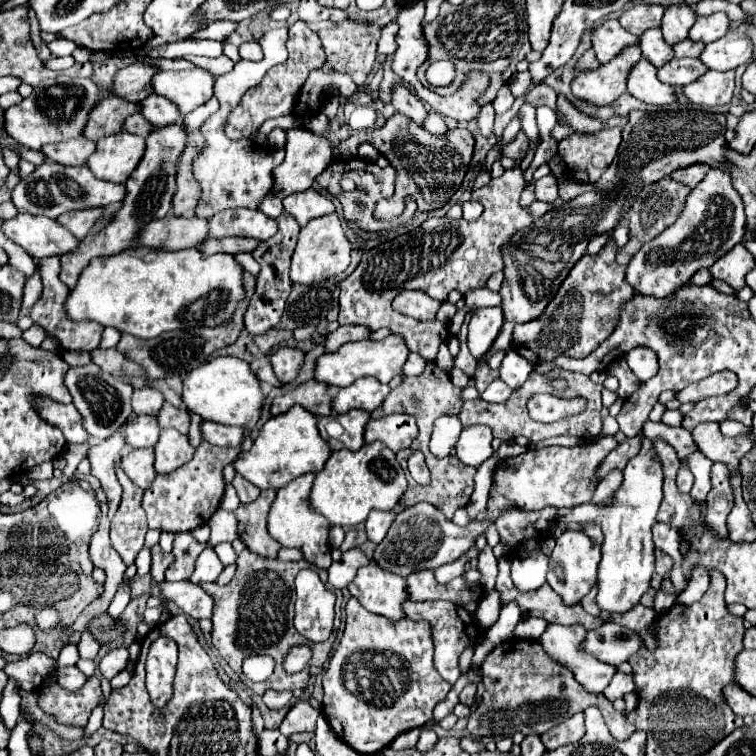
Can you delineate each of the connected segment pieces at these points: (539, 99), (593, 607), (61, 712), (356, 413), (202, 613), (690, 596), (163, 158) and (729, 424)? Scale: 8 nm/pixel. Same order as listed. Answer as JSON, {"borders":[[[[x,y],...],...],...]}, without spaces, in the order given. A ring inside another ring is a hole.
{"borders":[[[[543,83],[537,85],[535,89],[531,89],[531,91],[527,93],[527,97],[525,97],[525,101],[533,103],[535,107],[539,107],[539,105],[547,105],[547,107],[551,107],[551,109],[555,109],[555,99],[557,99],[555,91],[553,91],[551,87],[543,85]]],[[[595,585],[595,589],[591,589],[591,593],[589,593],[587,597],[583,597],[581,607],[583,607],[589,615],[599,617],[599,605],[597,605],[597,601],[595,601],[595,593],[597,593],[597,585]]],[[[91,677],[79,691],[67,691],[59,683],[43,687],[39,705],[43,711],[57,717],[57,721],[67,725],[85,727],[91,715],[91,709],[103,699],[99,679]]],[[[351,409],[349,413],[343,415],[333,415],[333,421],[339,425],[339,435],[331,437],[327,435],[327,429],[323,425],[323,421],[319,419],[319,431],[321,435],[327,439],[329,447],[333,451],[337,449],[351,449],[357,451],[365,441],[363,441],[363,433],[365,433],[365,425],[369,423],[371,415],[367,411],[359,411],[359,409]]],[[[163,581],[159,583],[161,587],[161,595],[173,603],[179,605],[179,609],[183,609],[183,613],[187,613],[189,617],[195,619],[209,619],[213,613],[213,597],[207,595],[199,585],[191,583],[191,581],[179,581],[179,583],[169,583]]],[[[693,569],[689,575],[689,585],[687,589],[677,597],[677,603],[683,605],[693,605],[695,601],[699,601],[703,597],[703,593],[709,587],[709,575],[707,569]]],[[[177,121],[175,125],[163,127],[163,129],[155,129],[149,137],[147,137],[147,151],[139,163],[139,167],[133,171],[133,175],[127,179],[125,183],[125,199],[119,207],[119,211],[115,211],[115,217],[111,217],[111,221],[107,221],[107,225],[103,225],[103,229],[99,229],[99,233],[89,233],[77,247],[77,251],[67,253],[61,257],[61,281],[73,289],[75,281],[79,279],[79,273],[87,267],[87,263],[95,257],[111,257],[115,253],[121,253],[123,249],[131,249],[137,245],[137,237],[143,231],[143,227],[149,221],[161,219],[169,213],[171,209],[171,197],[175,193],[175,165],[179,161],[179,155],[185,147],[187,141],[187,133],[181,125],[181,121]]],[[[723,421],[723,423],[719,423],[719,429],[721,429],[721,435],[725,435],[725,437],[737,437],[739,433],[745,431],[745,425],[741,425],[737,421]]]]}

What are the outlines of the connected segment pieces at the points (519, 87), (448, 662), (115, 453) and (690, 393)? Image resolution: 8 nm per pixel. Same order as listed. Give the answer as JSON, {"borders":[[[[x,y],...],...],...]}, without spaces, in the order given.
{"borders":[[[[524,71],[520,73],[515,73],[508,83],[508,86],[515,98],[524,96],[528,91],[529,87],[532,84],[531,75],[529,71]]],[[[405,601],[407,605],[403,605],[405,613],[409,619],[425,619],[431,629],[433,629],[433,643],[435,643],[435,667],[439,671],[439,675],[447,681],[447,683],[455,683],[459,679],[459,653],[463,653],[465,647],[475,645],[475,637],[479,637],[479,627],[475,625],[473,617],[461,609],[459,605],[453,605],[449,601]]],[[[123,425],[105,441],[99,441],[89,447],[87,459],[91,461],[91,475],[101,481],[101,487],[109,501],[109,515],[113,515],[121,501],[121,485],[117,481],[115,465],[121,459],[121,449],[127,441],[123,441]]],[[[721,371],[721,373],[715,373],[715,375],[707,377],[707,379],[701,379],[701,381],[697,381],[697,383],[691,383],[689,387],[685,387],[683,391],[677,393],[677,399],[679,399],[681,403],[689,403],[689,401],[697,403],[697,401],[701,401],[701,399],[705,399],[705,397],[727,395],[727,393],[735,391],[737,383],[739,383],[739,381],[737,381],[737,377],[735,377],[735,373],[731,373],[731,371]]]]}

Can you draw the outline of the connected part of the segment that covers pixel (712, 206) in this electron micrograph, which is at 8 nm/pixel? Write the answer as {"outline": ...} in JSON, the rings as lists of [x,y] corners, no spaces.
{"outline":[[[711,169],[705,179],[687,195],[685,209],[679,219],[659,237],[643,245],[627,265],[627,283],[639,295],[665,299],[687,285],[693,273],[701,267],[711,267],[719,257],[743,241],[745,213],[743,199],[731,185],[731,175],[721,169]]]}

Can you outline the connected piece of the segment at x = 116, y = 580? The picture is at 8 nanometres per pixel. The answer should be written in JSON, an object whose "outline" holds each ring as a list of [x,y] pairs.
{"outline":[[[100,503],[101,515],[99,522],[99,529],[93,533],[91,537],[91,543],[89,543],[89,555],[91,555],[91,561],[95,565],[99,565],[105,573],[107,573],[107,581],[105,581],[105,591],[103,595],[93,601],[85,611],[83,615],[75,621],[75,627],[79,627],[81,631],[85,631],[87,623],[91,621],[91,617],[107,611],[115,591],[117,591],[117,585],[123,581],[123,575],[125,575],[125,569],[127,565],[123,565],[121,557],[115,553],[113,545],[109,543],[109,525],[110,519],[108,517],[108,505],[107,503]]]}

